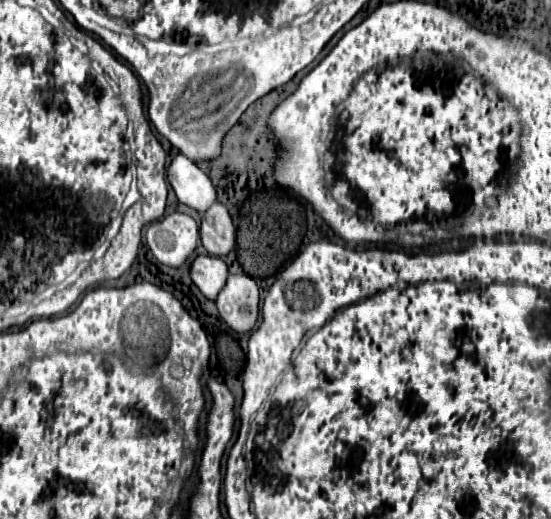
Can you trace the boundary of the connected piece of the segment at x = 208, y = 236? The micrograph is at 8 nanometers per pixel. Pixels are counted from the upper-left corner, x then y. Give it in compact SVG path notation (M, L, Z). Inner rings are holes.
M216 202L202 214L202 244L212 256L226 256L236 248L236 228L228 210Z

